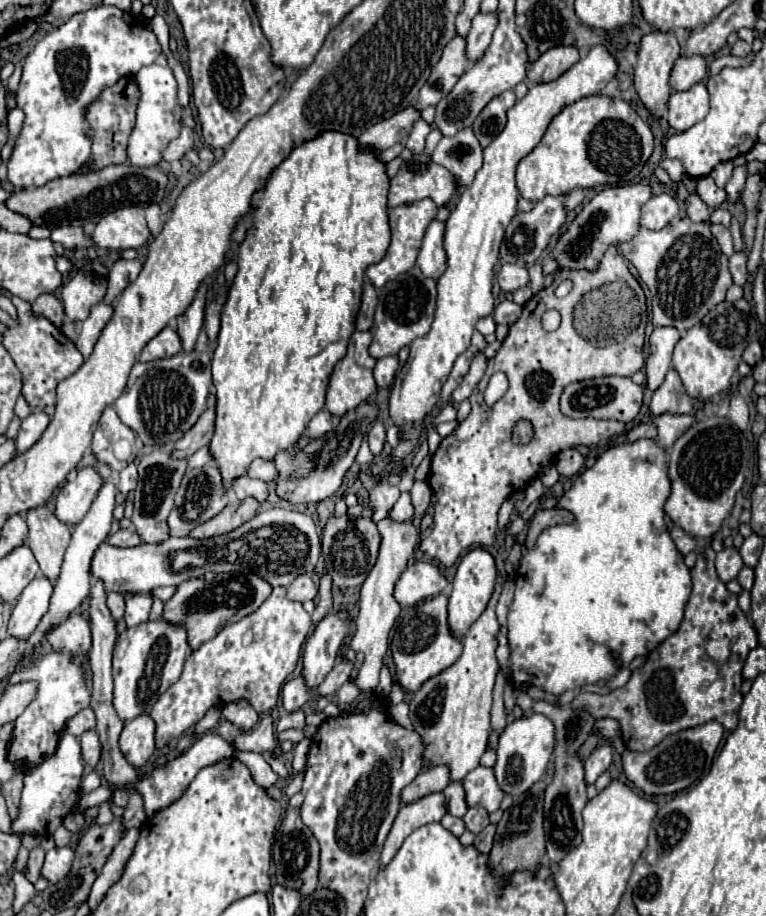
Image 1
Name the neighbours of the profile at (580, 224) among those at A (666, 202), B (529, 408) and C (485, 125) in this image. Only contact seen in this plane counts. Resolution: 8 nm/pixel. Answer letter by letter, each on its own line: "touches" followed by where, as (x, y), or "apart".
A: touches (640, 208)
B: touches (588, 268)
C: apart

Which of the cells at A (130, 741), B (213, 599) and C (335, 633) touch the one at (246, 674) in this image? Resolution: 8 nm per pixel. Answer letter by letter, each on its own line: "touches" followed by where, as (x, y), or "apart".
A: touches (155, 729)
B: touches (233, 621)
C: touches (304, 643)

